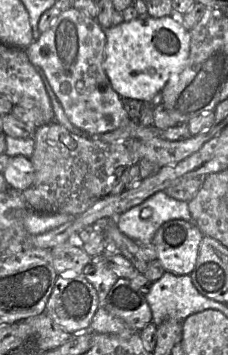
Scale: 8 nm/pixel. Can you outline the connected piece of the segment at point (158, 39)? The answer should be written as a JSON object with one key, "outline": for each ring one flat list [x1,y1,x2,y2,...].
{"outline":[[164,16,134,19,106,30,103,68,112,88,121,98,150,101,186,63,190,53,190,33,180,18]]}

